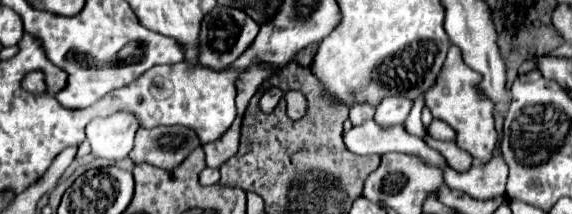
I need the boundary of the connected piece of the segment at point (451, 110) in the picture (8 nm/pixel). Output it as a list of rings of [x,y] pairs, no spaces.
[[[451,46],[435,86],[425,94],[425,104],[429,106],[433,118],[447,122],[457,132],[455,142],[463,150],[481,162],[489,162],[497,144],[497,132],[493,126],[493,102],[481,92],[479,80],[479,72],[467,68],[467,64],[463,64],[463,56],[459,56],[459,48]]]

